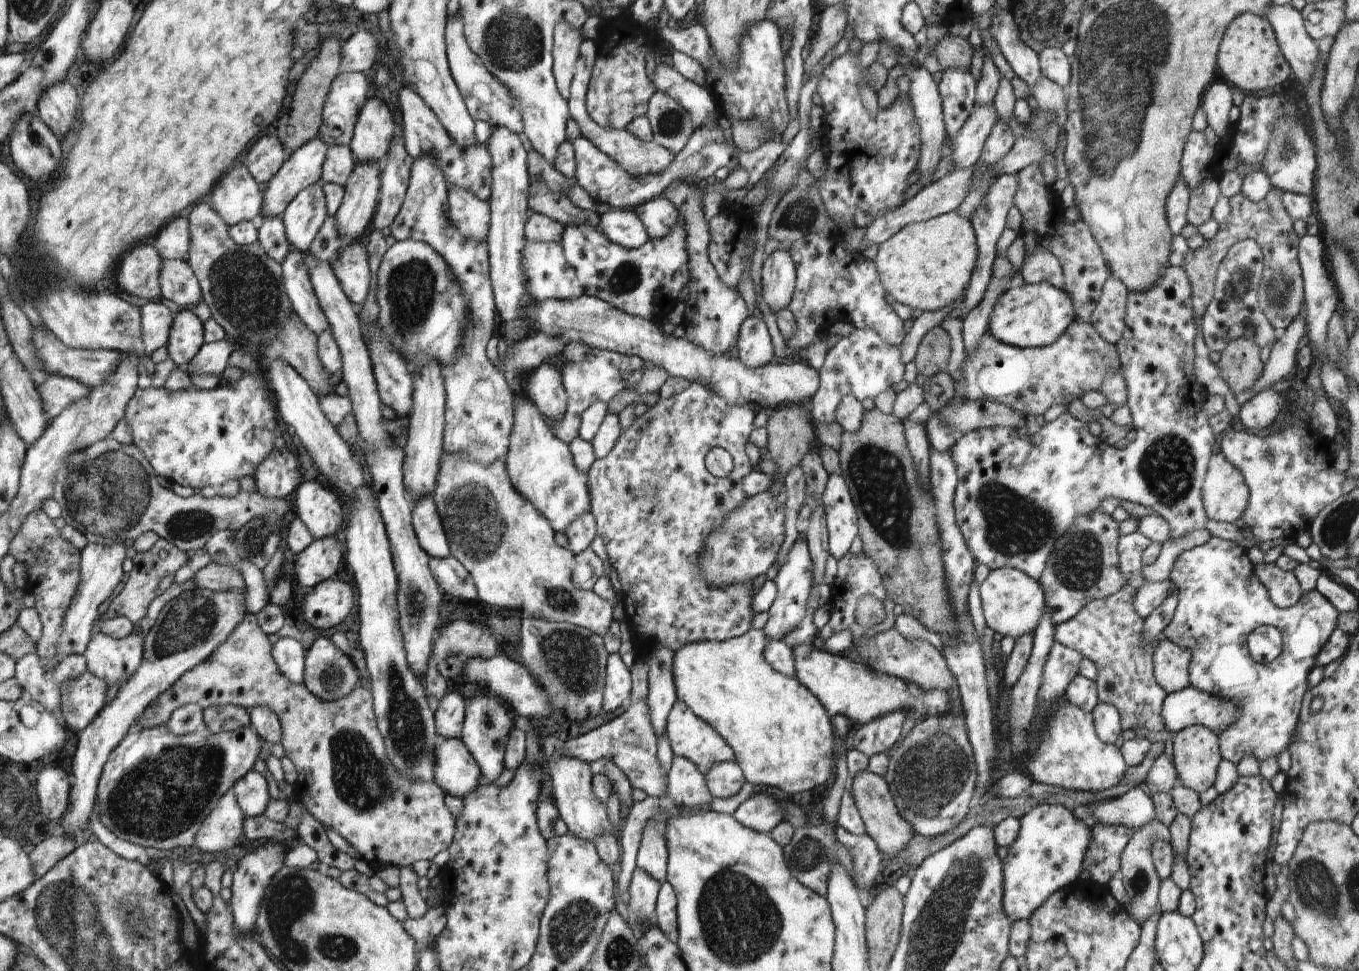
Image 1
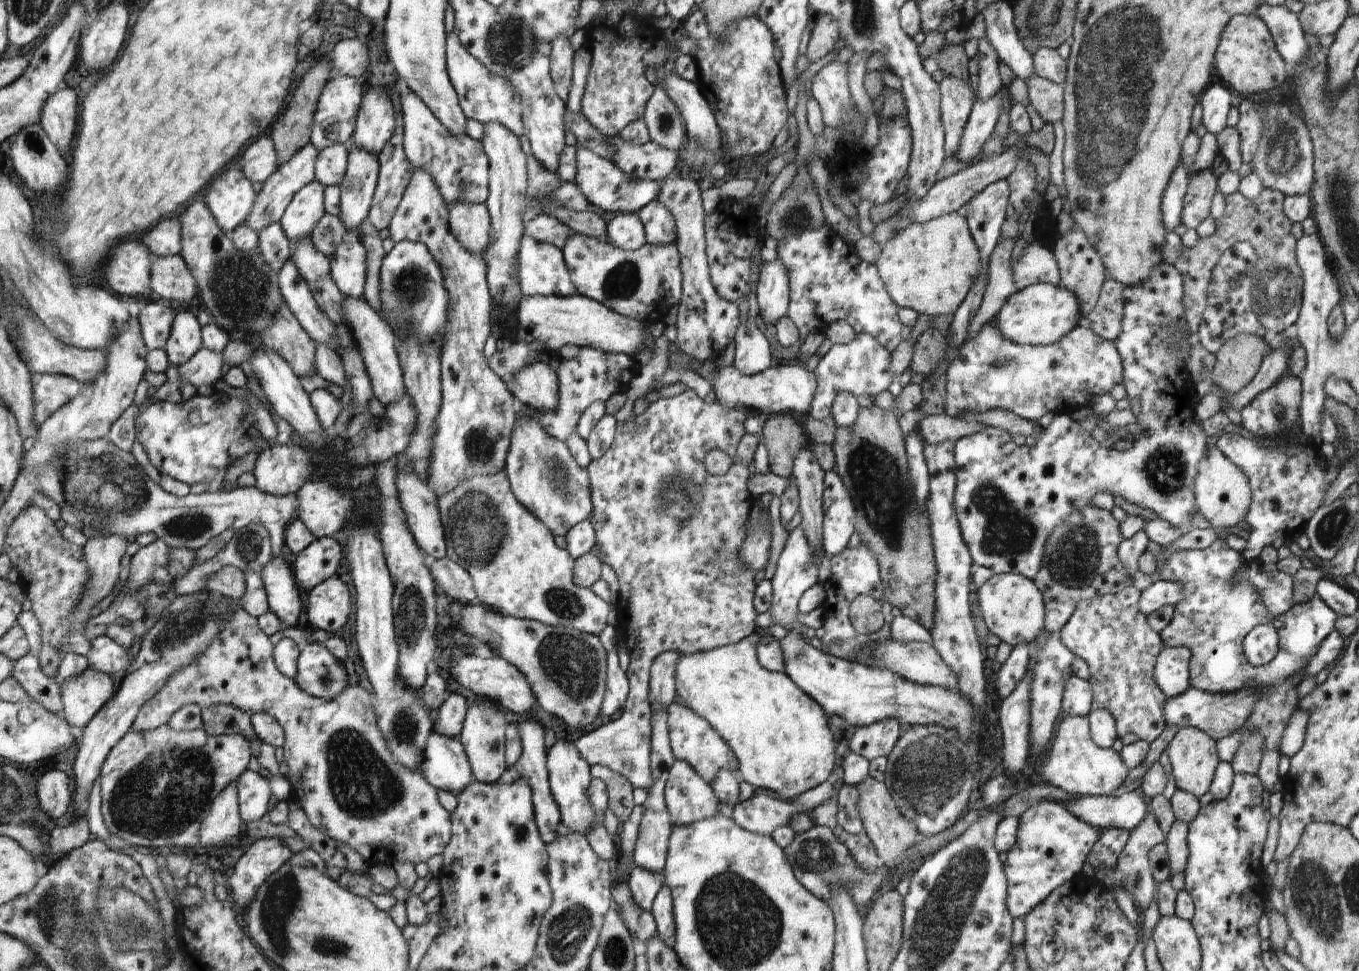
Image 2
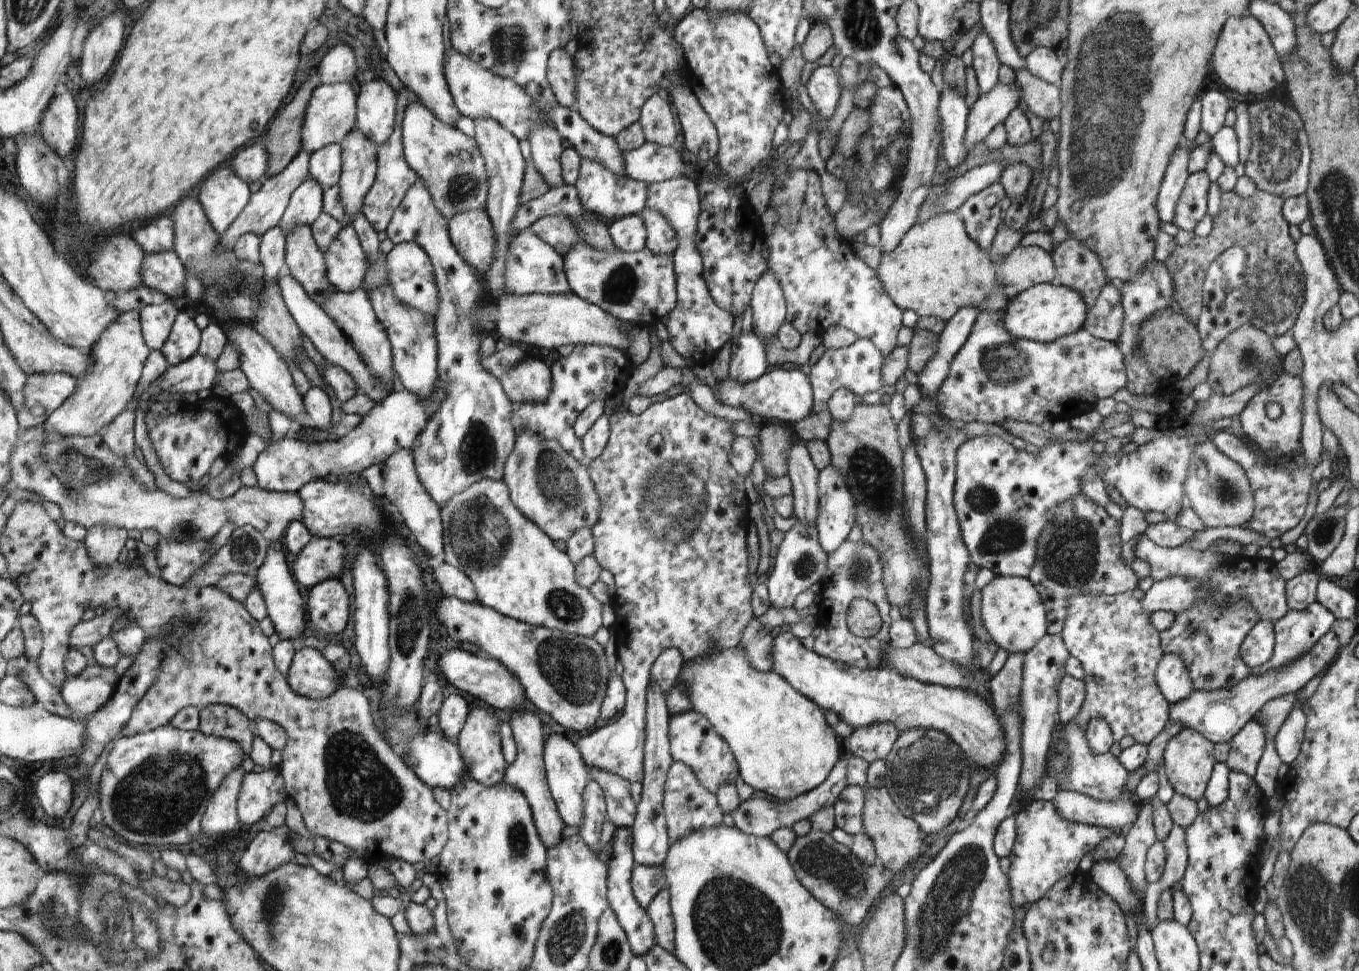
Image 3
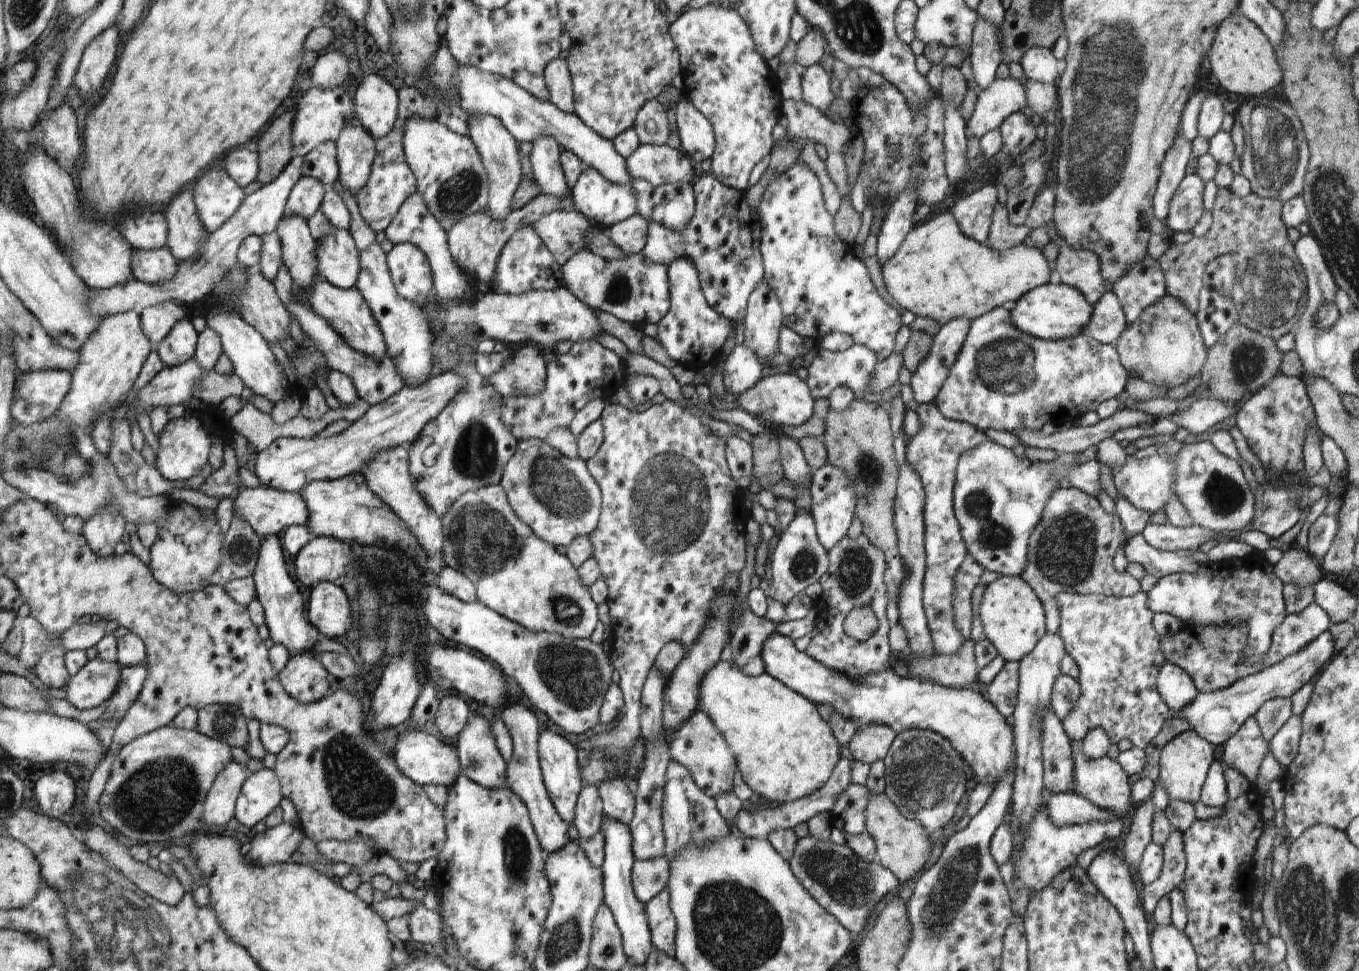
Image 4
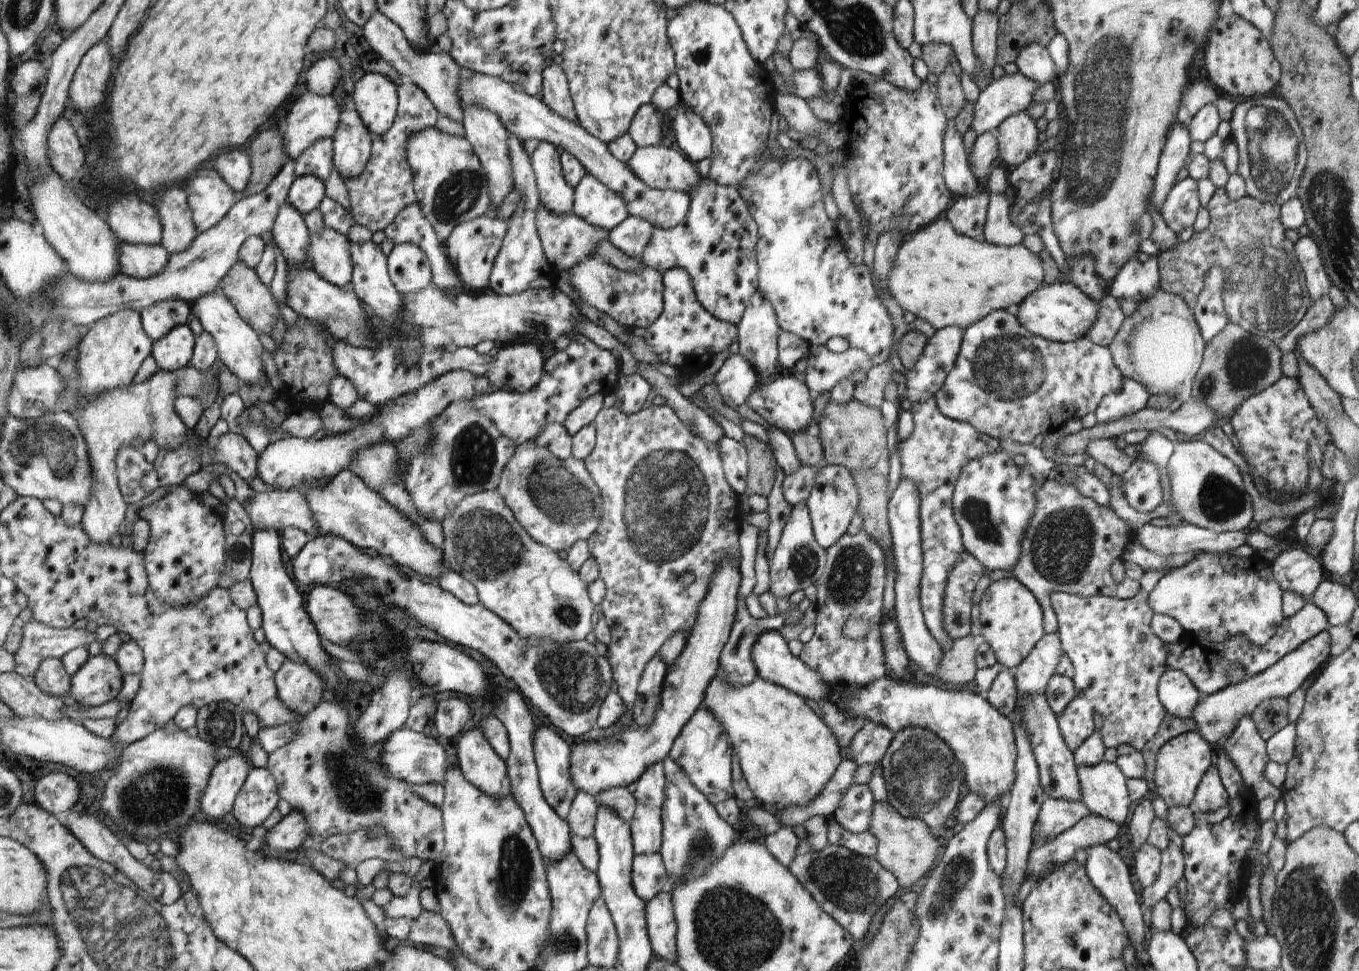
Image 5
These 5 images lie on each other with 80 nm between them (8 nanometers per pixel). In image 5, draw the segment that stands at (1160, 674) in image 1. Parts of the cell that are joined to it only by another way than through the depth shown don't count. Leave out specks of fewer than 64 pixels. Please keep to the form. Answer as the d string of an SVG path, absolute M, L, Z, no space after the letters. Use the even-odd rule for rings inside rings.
M1167 668L1159 678L1157 695L1168 715L1190 719L1202 695L1182 671Z

